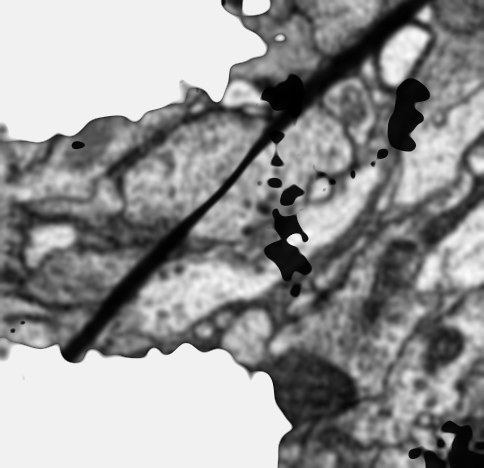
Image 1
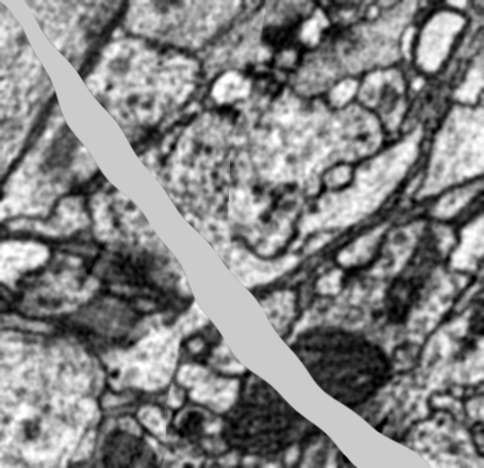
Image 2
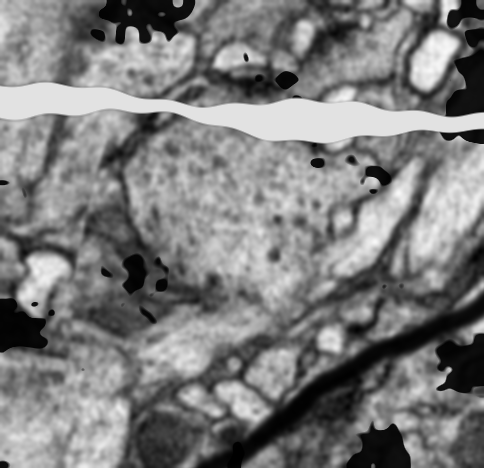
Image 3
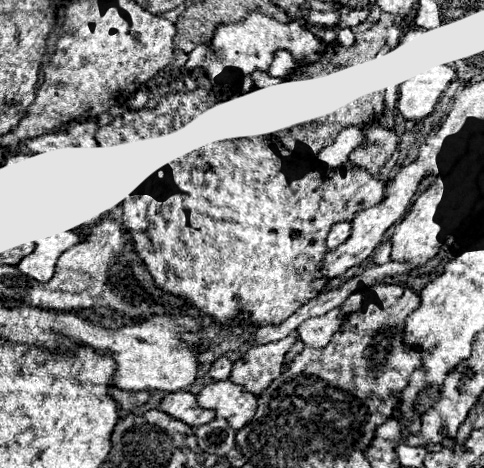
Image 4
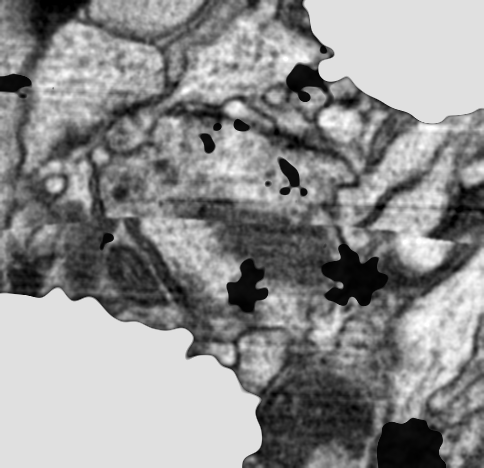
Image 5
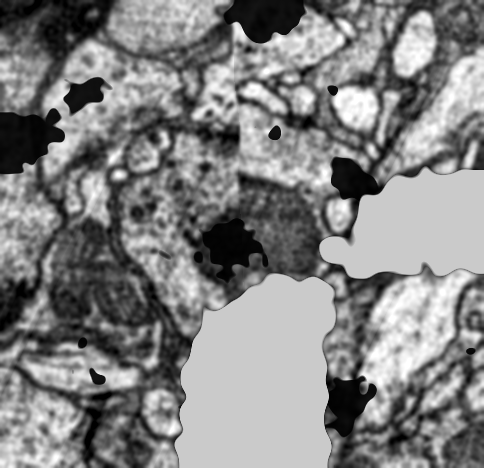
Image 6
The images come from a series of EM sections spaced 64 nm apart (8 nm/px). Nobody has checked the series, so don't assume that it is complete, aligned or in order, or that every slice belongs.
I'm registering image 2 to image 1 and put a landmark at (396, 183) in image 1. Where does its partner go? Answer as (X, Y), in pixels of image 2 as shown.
(431, 162)

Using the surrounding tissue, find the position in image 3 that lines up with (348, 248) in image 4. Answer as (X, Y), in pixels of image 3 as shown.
(356, 246)

